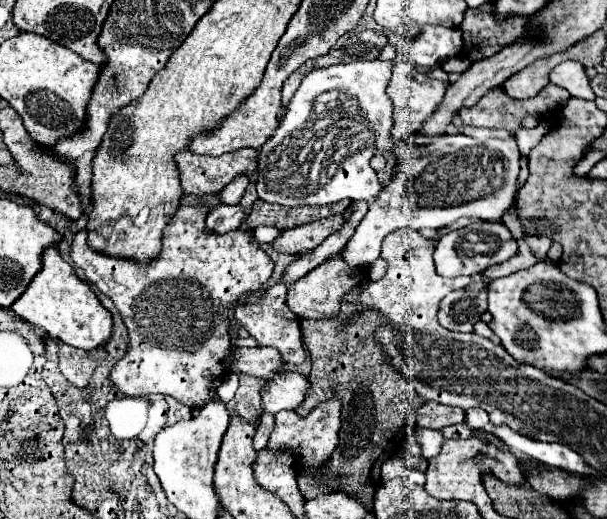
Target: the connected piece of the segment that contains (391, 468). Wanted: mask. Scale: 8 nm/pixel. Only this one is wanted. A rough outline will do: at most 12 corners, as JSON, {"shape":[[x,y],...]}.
{"shape":[[398,457],[382,463],[380,479],[408,477],[424,485],[424,475]]}

